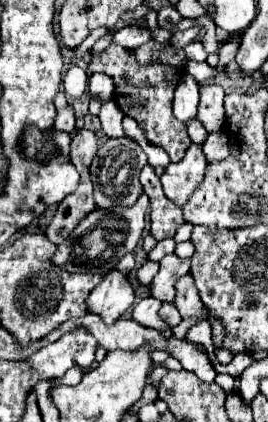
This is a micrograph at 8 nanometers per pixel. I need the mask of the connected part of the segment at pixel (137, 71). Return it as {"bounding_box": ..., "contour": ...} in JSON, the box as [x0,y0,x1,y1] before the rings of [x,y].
{"bounding_box":[87,43,191,163],"contour":[[[111,43],[103,53],[91,55],[87,69],[105,73],[113,79],[115,103],[119,105],[123,115],[137,121],[137,125],[143,129],[149,143],[163,147],[173,163],[183,159],[187,147],[191,145],[191,139],[187,135],[185,123],[175,119],[175,115],[171,111],[171,101],[173,101],[175,87],[181,81],[179,73],[185,73],[185,69],[179,69],[179,67],[173,67],[173,65],[167,65],[167,63],[141,65],[135,59],[135,53],[131,49],[125,49],[117,43]]]}

